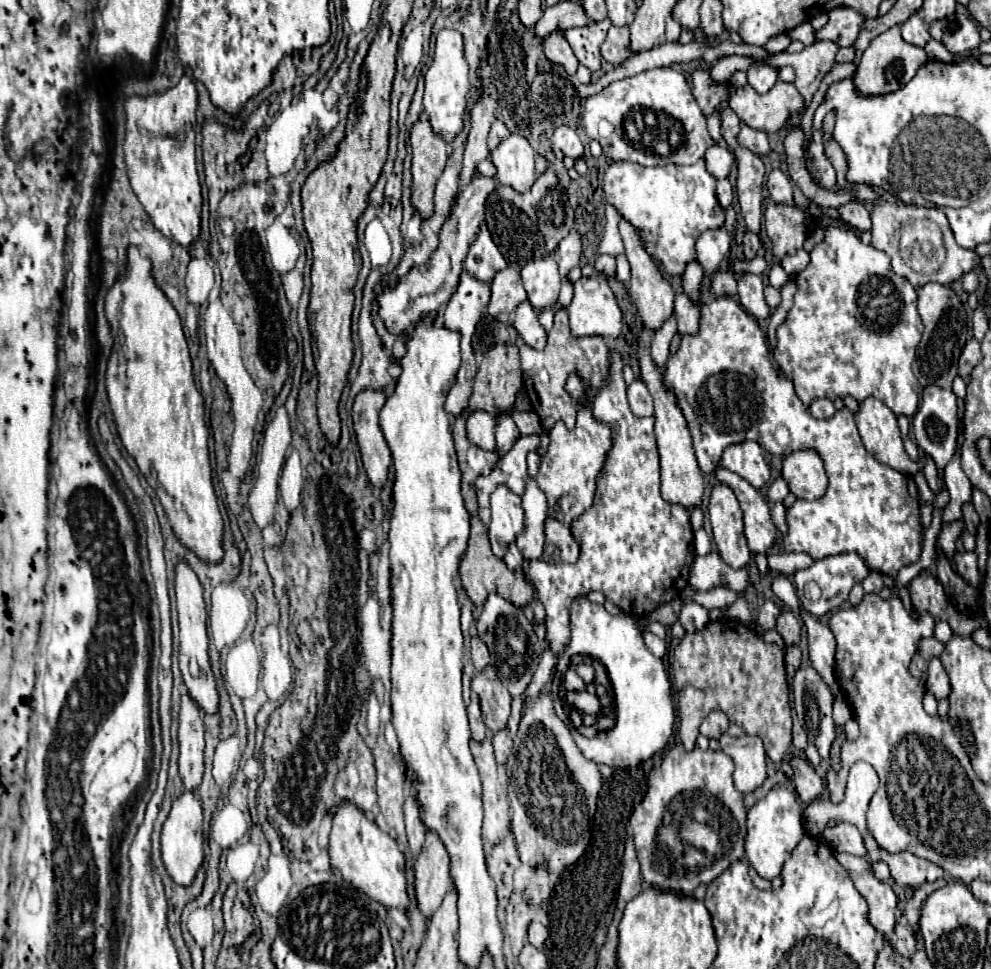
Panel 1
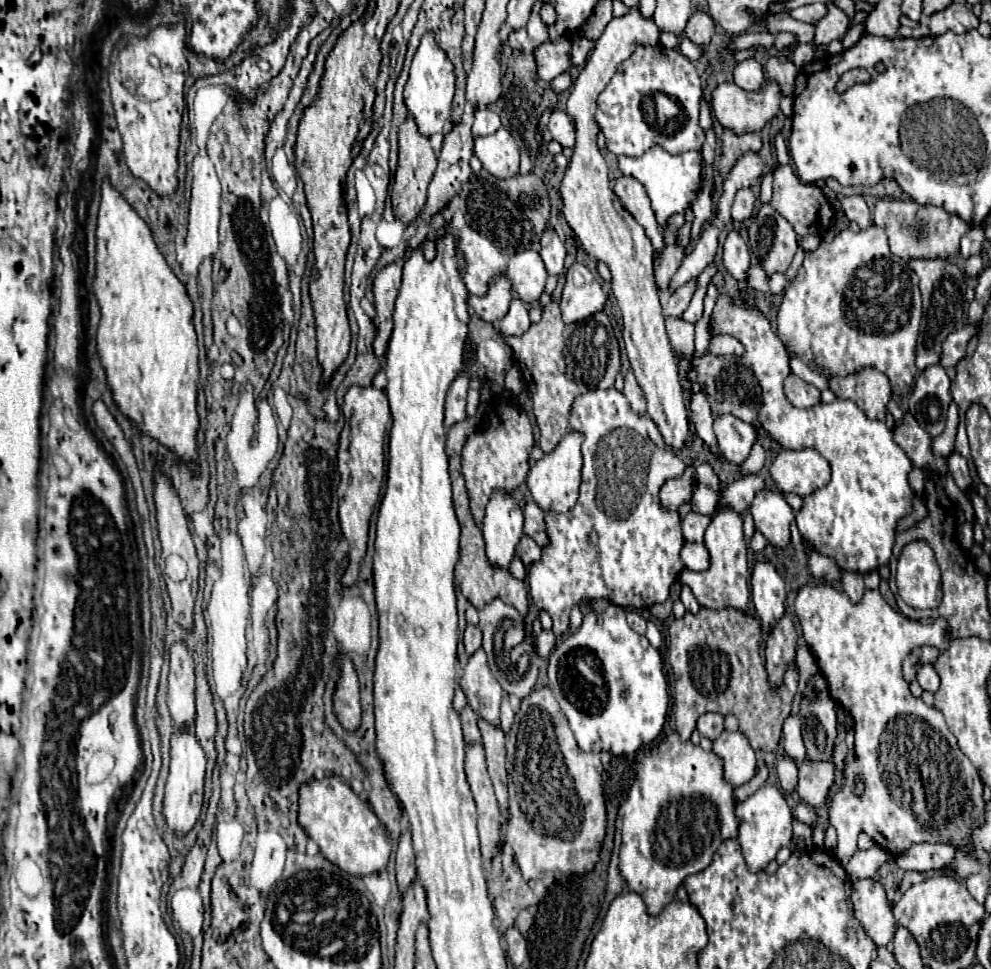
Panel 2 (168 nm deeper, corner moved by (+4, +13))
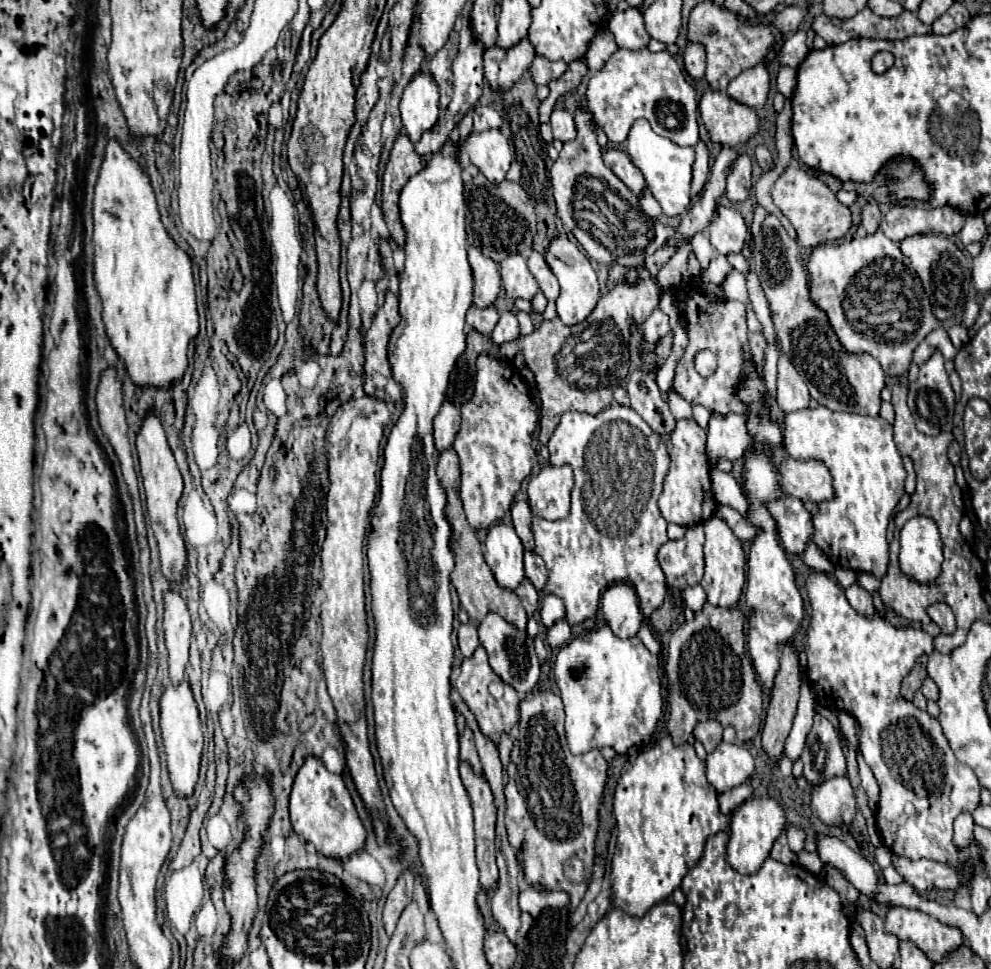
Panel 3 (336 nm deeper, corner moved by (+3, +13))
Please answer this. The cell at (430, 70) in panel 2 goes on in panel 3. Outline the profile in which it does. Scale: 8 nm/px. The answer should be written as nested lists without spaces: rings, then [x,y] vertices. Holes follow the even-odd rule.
[[[419,71],[411,77],[401,97],[401,119],[407,135],[419,141],[421,135],[431,129],[439,117],[439,85],[431,73]]]

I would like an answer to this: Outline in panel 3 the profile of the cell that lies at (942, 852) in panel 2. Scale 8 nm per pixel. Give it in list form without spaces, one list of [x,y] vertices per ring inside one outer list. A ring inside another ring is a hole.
[[[961,813],[955,819],[955,835],[953,835],[953,843],[957,849],[965,849],[971,845],[973,841],[973,817],[971,813]]]

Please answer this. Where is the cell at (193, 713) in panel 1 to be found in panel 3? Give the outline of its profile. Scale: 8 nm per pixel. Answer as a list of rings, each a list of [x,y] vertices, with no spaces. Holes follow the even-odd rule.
[[[179,591],[165,593],[165,643],[169,651],[169,675],[173,685],[179,685],[187,679],[185,671],[189,665],[189,647],[191,647],[191,621],[185,601]]]

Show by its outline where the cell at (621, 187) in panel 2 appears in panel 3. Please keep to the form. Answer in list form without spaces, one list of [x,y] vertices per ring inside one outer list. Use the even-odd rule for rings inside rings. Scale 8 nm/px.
[[[607,149],[607,151],[603,151],[603,161],[629,187],[631,193],[635,193],[637,197],[643,195],[645,179],[641,175],[641,171],[629,161],[629,155],[625,151]]]

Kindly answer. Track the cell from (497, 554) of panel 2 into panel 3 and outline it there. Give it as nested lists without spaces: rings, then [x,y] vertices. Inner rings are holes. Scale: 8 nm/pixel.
[[[499,521],[489,527],[485,561],[501,587],[515,589],[523,581],[523,545],[513,525]]]

